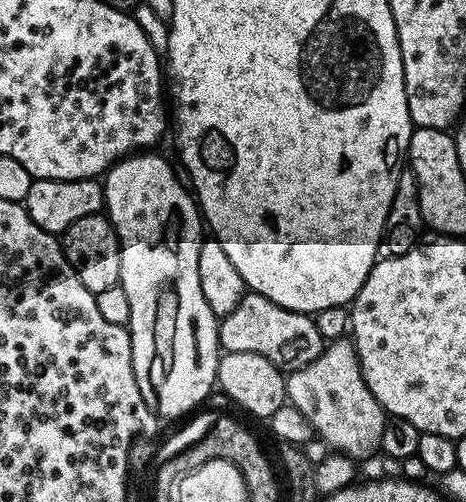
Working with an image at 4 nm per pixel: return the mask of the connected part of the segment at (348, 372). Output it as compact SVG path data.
M352 339L326 343L315 362L307 362L307 366L288 373L285 394L288 403L293 404L307 422L311 422L314 433L333 447L330 449L358 462L369 460L381 452L387 413L363 378Z

